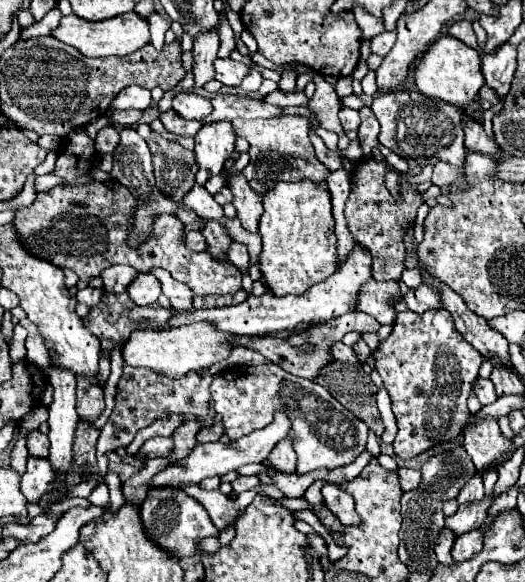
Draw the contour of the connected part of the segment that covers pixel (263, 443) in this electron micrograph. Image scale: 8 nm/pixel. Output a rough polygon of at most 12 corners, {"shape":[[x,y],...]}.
{"shape":[[275,412],[269,426],[233,442],[197,444],[153,478],[153,488],[199,484],[263,462],[291,430]]}

